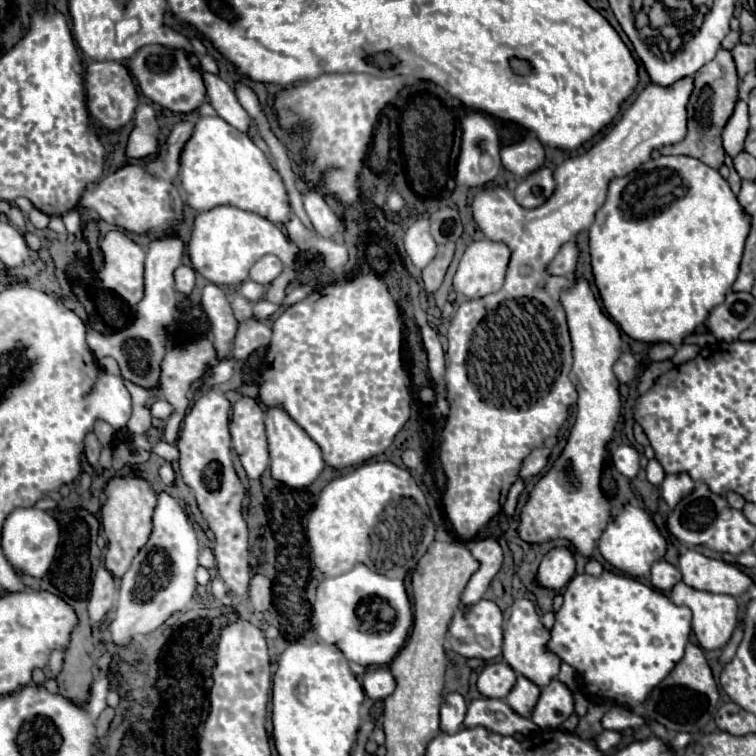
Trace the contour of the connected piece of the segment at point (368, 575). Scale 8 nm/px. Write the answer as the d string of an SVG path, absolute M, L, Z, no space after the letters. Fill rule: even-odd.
M358 564L354 570L336 576L336 578L324 578L318 584L318 594L314 602L314 618L316 618L316 632L322 638L322 642L336 646L346 660L362 664L362 666L388 666L392 658L398 654L398 650L404 646L408 630L412 626L412 608L410 598L406 592L406 586L398 578L386 578L382 574L372 572L364 564ZM378 596L388 602L388 606L394 610L396 618L390 630L382 632L362 632L360 622L356 618L356 606L362 598Z

